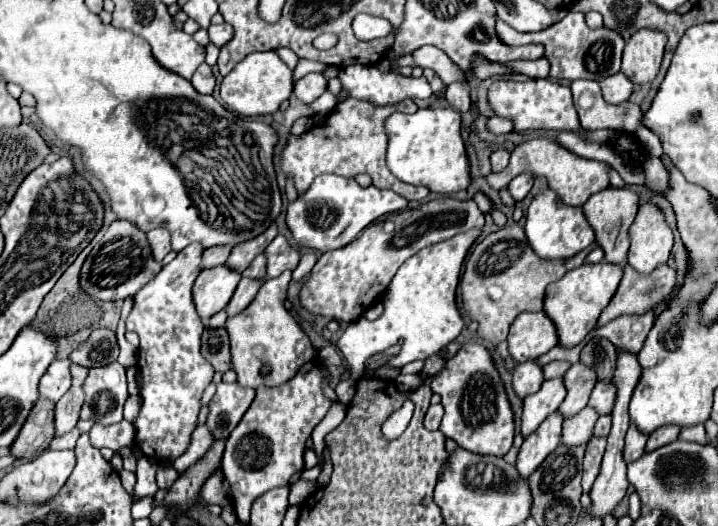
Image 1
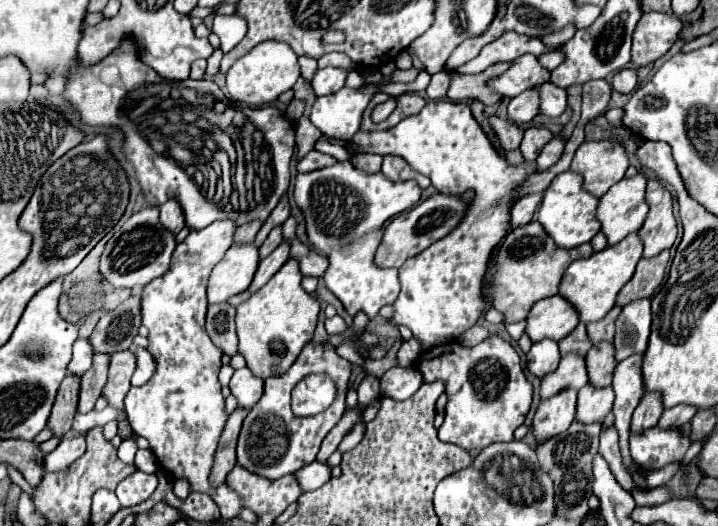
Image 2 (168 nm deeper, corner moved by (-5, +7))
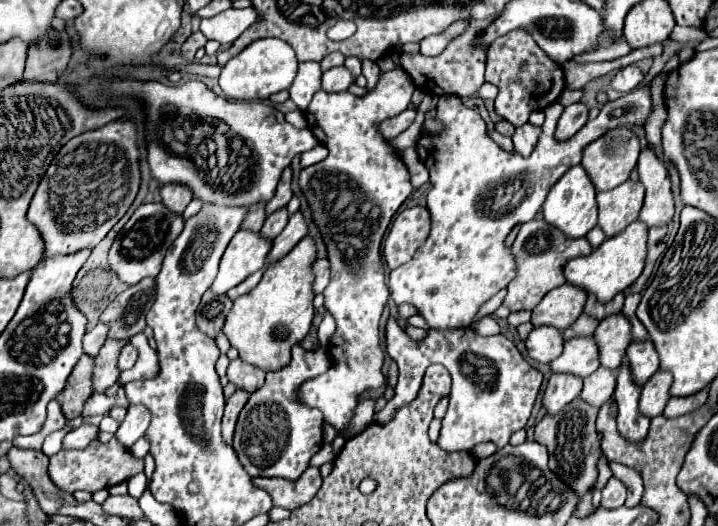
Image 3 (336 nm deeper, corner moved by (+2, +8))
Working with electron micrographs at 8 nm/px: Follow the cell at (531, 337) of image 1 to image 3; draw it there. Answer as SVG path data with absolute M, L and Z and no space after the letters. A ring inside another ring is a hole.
M563 284L545 294L545 298L533 308L531 322L533 326L555 326L557 330L565 330L579 318L585 302L587 292L583 288Z

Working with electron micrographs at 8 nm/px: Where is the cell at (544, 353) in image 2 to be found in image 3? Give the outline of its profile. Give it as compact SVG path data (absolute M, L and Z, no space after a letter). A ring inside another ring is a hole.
M551 326L533 328L527 336L527 350L529 356L541 364L553 362L563 352L563 336Z

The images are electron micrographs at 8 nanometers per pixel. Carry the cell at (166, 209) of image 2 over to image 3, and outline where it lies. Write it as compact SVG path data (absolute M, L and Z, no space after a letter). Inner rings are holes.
M165 184L161 188L161 198L167 208L181 214L185 210L185 206L191 202L193 192L185 184Z

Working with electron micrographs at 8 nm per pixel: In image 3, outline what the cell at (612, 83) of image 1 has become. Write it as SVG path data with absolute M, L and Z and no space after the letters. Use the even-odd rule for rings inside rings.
M631 64L631 66L627 66L627 68L621 68L621 70L615 74L615 78L613 78L613 88L615 88L617 92L625 94L625 92L635 90L643 80L645 80L645 74L643 74L635 64Z

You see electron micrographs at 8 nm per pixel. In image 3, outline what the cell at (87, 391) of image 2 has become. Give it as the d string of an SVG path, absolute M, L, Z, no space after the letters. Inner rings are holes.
M109 338L101 352L95 358L95 372L93 372L93 384L95 384L95 392L105 392L109 386L113 386L119 380L121 370L117 368L117 358L121 354L121 348L127 344L129 340L115 340Z

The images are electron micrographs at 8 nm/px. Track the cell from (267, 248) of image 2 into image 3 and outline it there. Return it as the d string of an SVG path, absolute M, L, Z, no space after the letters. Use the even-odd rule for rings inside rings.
M283 206L283 208L275 210L271 216L267 216L265 226L261 228L261 234L267 236L267 238L275 238L275 236L279 236L279 232L283 232L283 228L287 226L287 220L289 220L287 206Z

